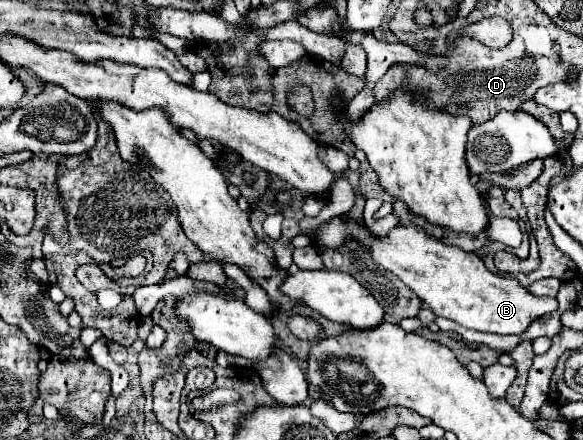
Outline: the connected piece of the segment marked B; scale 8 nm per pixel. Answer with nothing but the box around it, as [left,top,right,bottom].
[307,216,557,336]

